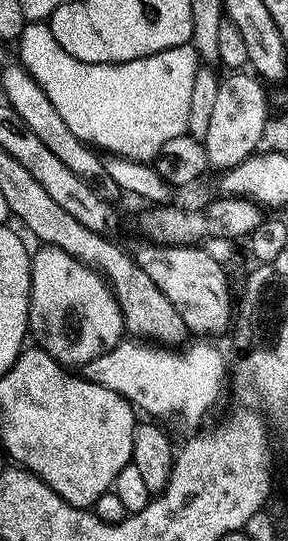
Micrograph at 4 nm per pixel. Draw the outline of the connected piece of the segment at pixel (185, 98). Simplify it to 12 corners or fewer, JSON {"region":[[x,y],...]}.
{"region":[[31,23],[18,60],[81,143],[151,163],[188,132],[193,47],[86,65]]}

